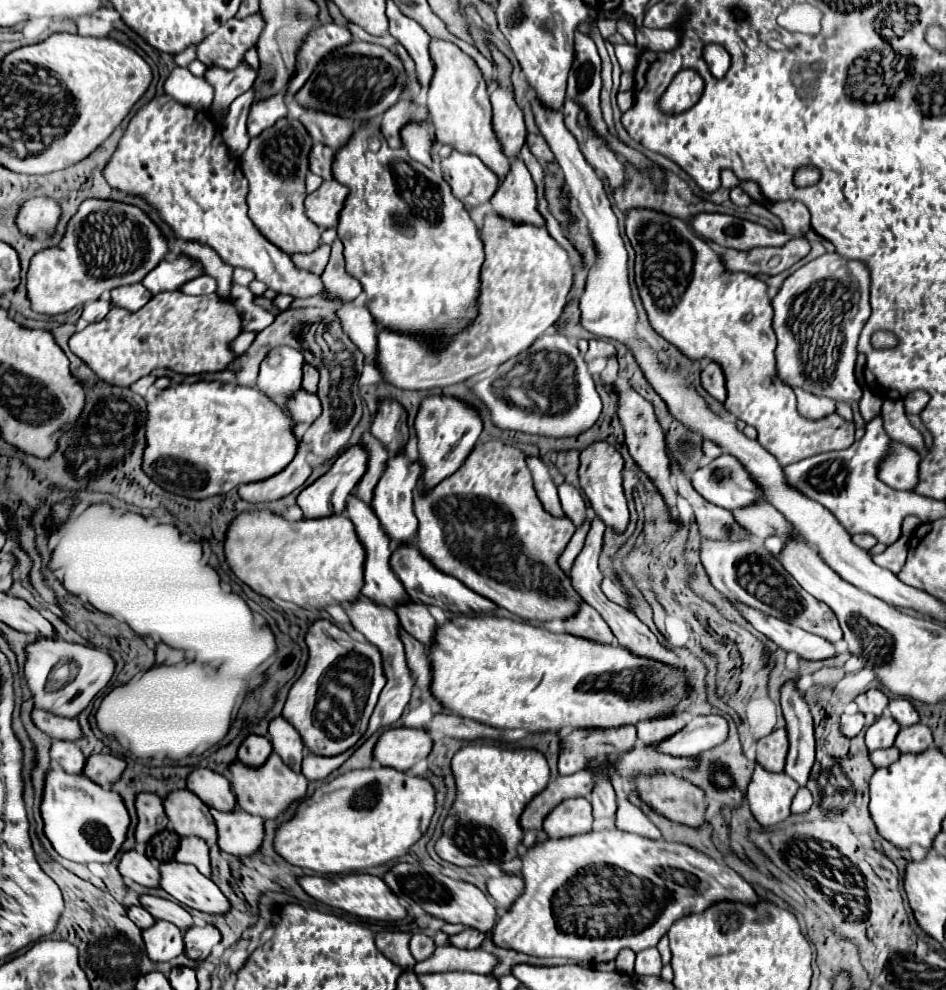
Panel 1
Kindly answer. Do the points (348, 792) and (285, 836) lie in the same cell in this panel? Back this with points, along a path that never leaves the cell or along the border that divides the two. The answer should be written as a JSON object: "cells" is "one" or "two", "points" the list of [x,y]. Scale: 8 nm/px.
{"cells":"one","points":[[316,811]]}

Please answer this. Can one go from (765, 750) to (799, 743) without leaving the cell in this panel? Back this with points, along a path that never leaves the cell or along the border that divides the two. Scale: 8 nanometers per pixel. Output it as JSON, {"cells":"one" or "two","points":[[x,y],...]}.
{"cells":"two","points":[[784,772],[787,754],[789,751],[789,739],[785,728]]}

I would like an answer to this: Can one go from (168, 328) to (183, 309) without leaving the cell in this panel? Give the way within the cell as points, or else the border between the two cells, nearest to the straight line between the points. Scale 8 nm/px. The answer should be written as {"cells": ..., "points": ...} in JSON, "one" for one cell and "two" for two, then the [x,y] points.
{"cells":"one","points":[[173,329]]}

